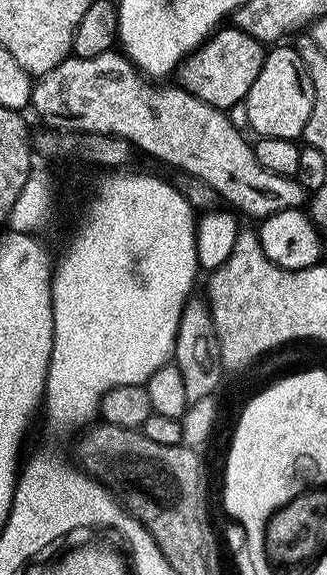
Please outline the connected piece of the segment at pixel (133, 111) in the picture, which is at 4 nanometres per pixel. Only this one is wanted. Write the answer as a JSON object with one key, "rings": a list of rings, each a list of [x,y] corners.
{"rings":[[[110,49],[92,58],[66,58],[57,64],[57,68],[53,68],[53,72],[38,75],[31,88],[29,106],[35,109],[36,116],[43,121],[42,125],[52,130],[103,133],[124,138],[137,151],[155,158],[159,164],[172,166],[172,171],[201,180],[213,188],[213,192],[222,201],[224,198],[229,205],[236,206],[231,208],[240,215],[248,214],[254,220],[265,219],[277,212],[300,209],[308,201],[308,191],[304,190],[295,177],[277,176],[277,172],[269,172],[269,168],[261,168],[261,164],[257,164],[252,143],[243,139],[244,131],[238,126],[232,126],[230,117],[224,111],[205,104],[205,100],[197,100],[197,96],[182,88],[157,90],[153,86],[156,85],[136,70],[122,53]]]}

